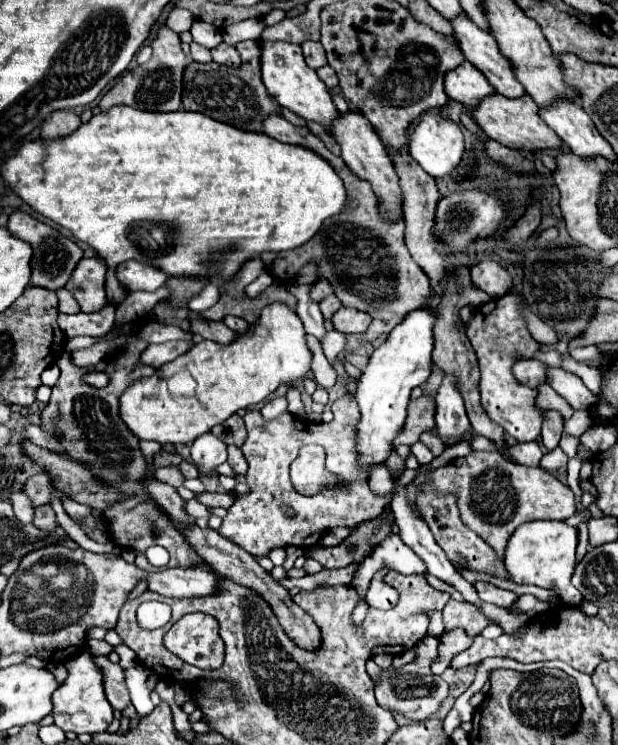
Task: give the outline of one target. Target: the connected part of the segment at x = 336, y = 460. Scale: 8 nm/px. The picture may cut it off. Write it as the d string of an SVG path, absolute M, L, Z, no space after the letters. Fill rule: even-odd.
M351 396L339 398L333 402L331 410L333 410L333 420L329 424L305 422L289 412L283 412L275 420L265 420L259 414L259 410L247 410L243 420L249 436L241 446L241 450L249 462L249 472L245 474L249 492L237 496L227 516L223 518L221 524L223 538L241 546L251 556L267 556L271 550L285 546L311 548L319 544L321 534L327 528L341 526L345 522L365 522L369 518L379 516L385 510L389 502L389 494L377 498L375 494L371 494L367 482L365 486L357 486L357 482L353 482L353 458L355 458L353 438L355 438L357 414L359 414L355 398ZM303 444L319 444L325 448L327 470L337 478L341 478L343 490L321 490L311 498L297 494L289 478L289 466L297 458L297 452ZM285 504L297 512L295 518L285 518L285 514L281 512Z

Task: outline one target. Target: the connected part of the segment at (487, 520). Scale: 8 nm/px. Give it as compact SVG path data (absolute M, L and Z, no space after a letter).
M471 452L465 458L457 458L437 470L417 472L413 482L407 484L407 500L415 514L423 518L415 506L415 484L419 482L429 482L431 488L441 496L455 494L461 520L495 550L495 556L499 560L503 560L507 540L517 526L531 520L567 520L577 512L575 494L555 474L543 468L513 464L499 452Z

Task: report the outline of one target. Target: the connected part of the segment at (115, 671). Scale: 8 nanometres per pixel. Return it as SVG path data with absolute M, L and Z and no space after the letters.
M93 656L93 660L103 674L103 688L109 704L117 710L123 710L127 704L131 704L129 692L125 686L123 668L119 664L113 664L107 656Z

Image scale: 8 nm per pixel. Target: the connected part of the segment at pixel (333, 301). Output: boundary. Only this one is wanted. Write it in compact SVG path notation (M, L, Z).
M331 294L331 296L327 296L325 300L321 300L319 302L319 308L321 308L321 312L323 312L323 316L325 318L331 318L333 314L335 314L335 310L339 310L341 308L341 304L337 302L337 298Z

